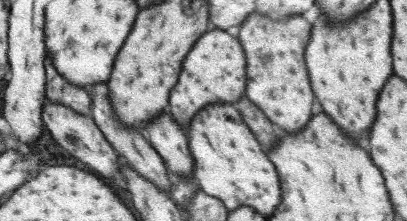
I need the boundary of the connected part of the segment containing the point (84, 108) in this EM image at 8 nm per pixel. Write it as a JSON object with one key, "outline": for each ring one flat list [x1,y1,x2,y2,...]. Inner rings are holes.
{"outline":[[50,57,43,60,45,69,45,99,56,105,64,105,68,109,72,109,78,115,90,116,90,98,86,95,84,87,78,85,70,85,68,81,56,73,56,69,52,67]]}

